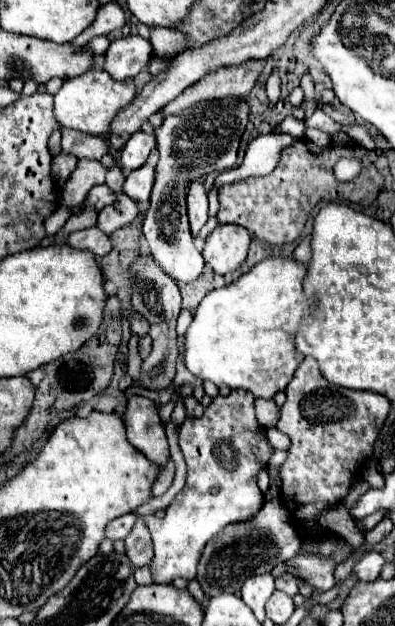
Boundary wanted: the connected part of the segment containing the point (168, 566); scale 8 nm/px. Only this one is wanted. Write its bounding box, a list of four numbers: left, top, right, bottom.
[145,390,275,584]

